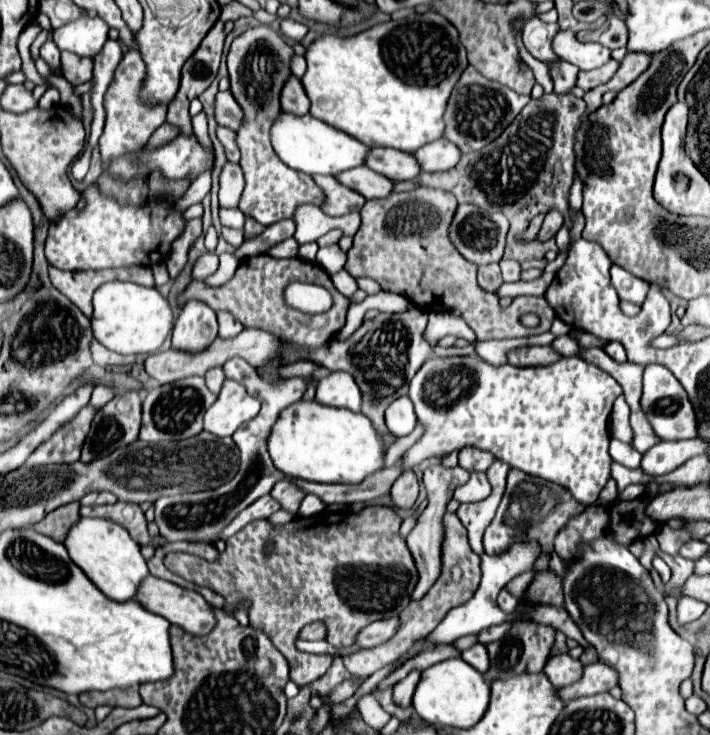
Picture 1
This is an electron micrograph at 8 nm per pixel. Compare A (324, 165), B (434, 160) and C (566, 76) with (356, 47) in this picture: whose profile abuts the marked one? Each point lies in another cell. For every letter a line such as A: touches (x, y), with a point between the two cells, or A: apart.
A: touches (340, 130)
B: touches (428, 143)
C: apart

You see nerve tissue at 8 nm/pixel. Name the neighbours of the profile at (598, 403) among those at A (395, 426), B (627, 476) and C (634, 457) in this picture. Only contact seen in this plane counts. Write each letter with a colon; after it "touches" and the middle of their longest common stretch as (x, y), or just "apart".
A: touches (413, 408)
B: touches (610, 469)
C: touches (609, 451)

